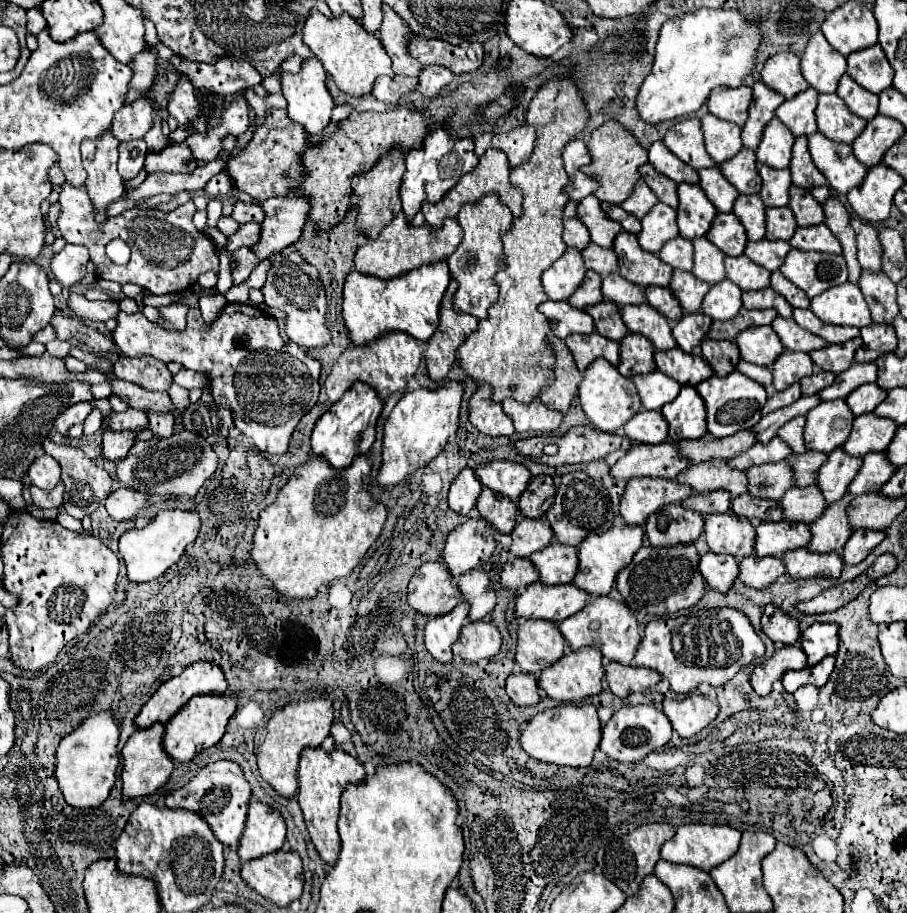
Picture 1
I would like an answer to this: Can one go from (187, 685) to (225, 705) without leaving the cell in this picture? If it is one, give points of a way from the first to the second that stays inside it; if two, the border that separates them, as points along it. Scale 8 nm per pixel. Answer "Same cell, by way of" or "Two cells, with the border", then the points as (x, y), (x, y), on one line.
Two cells, with the border (165, 725), (180, 710), (182, 710), (182, 708), (193, 697), (199, 696), (200, 694), (213, 694), (218, 696), (223, 696), (226, 694)

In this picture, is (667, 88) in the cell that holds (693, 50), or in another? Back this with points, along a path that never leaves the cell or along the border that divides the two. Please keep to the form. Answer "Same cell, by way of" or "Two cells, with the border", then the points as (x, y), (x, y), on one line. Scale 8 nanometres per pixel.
Same cell, by way of (680, 73)

